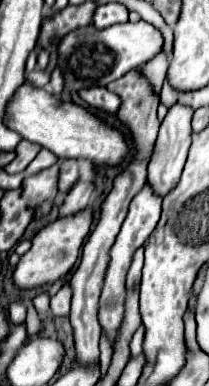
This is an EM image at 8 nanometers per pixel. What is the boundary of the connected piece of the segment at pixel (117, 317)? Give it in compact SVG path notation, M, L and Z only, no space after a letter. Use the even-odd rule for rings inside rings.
M148 184L144 186L144 190L134 196L132 206L128 208L128 216L122 224L122 230L116 236L114 246L110 248L110 262L106 268L106 278L104 278L104 286L100 292L100 302L98 302L98 322L102 332L106 334L106 338L110 340L110 346L114 350L114 344L118 340L122 322L124 322L124 310L126 310L126 274L130 270L134 252L146 242L146 238L152 234L152 230L156 228L158 220L160 220L160 198L154 196L154 192L148 188Z

